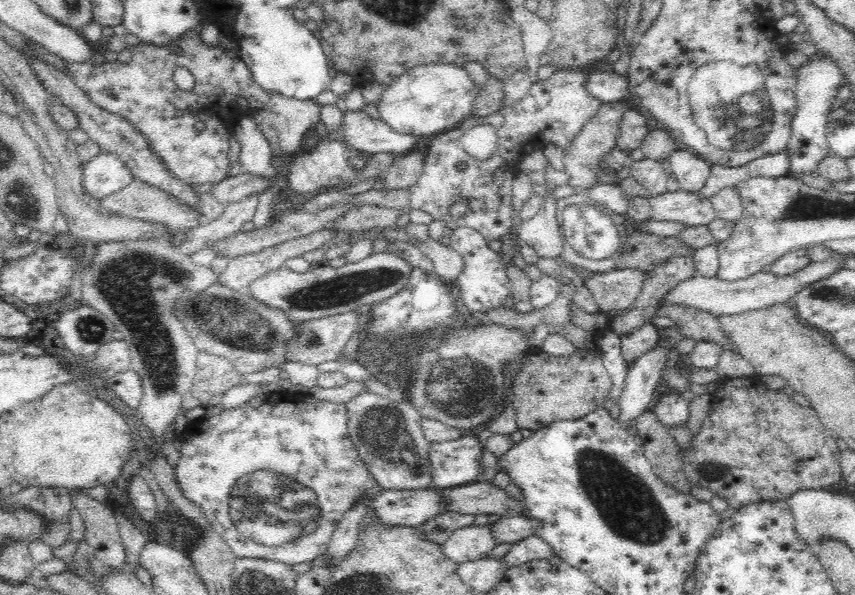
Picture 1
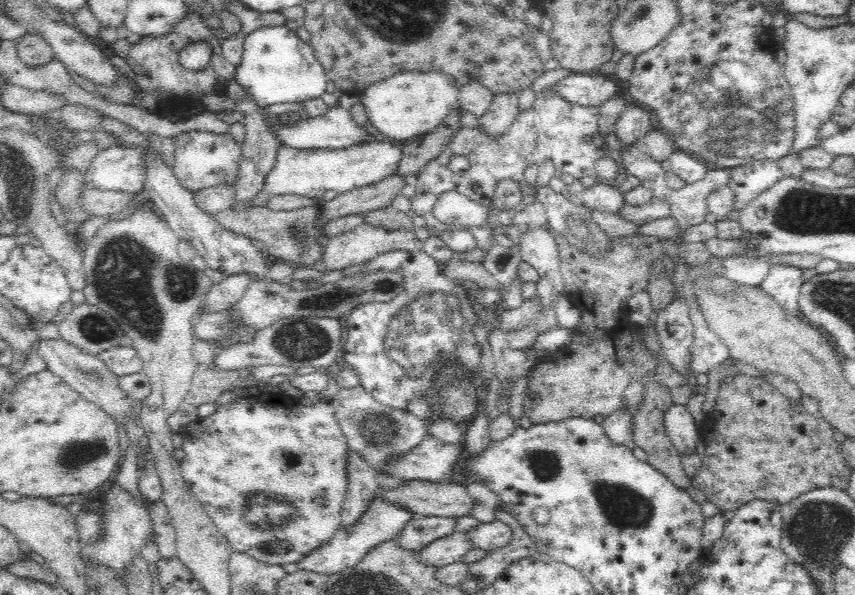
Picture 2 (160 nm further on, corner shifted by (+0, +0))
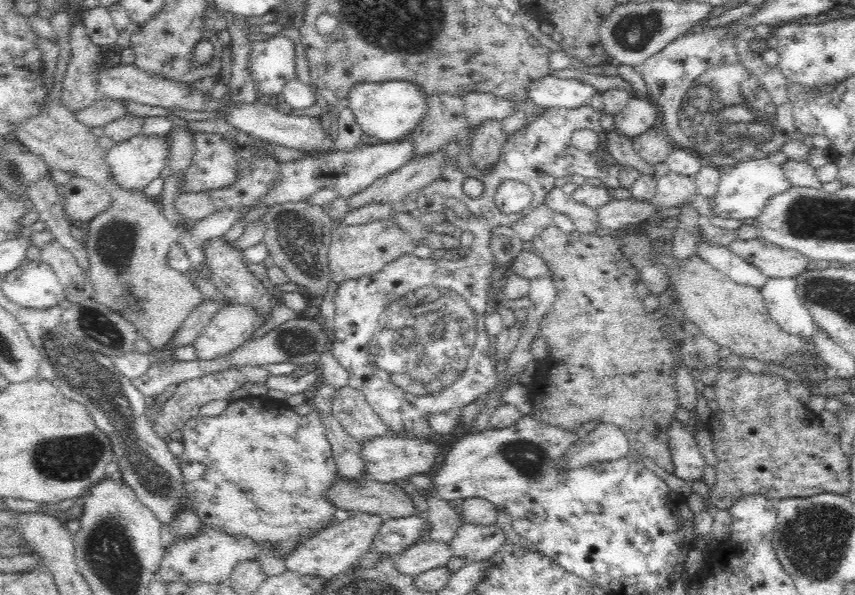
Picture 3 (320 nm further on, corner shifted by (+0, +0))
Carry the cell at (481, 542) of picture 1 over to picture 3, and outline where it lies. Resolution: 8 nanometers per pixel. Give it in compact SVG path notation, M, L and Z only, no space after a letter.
M431 540L428 543L420 542L395 556L395 563L402 574L416 576L433 568L446 566L452 556L450 544Z

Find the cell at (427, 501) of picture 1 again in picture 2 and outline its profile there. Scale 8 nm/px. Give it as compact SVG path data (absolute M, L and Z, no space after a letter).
M384 499L372 500L370 506L360 516L356 524L349 527L339 527L336 534L324 545L316 547L311 554L297 562L299 570L316 572L318 574L338 574L342 570L356 566L368 552L371 552L378 544L396 539L399 532L414 518L414 513L390 505Z

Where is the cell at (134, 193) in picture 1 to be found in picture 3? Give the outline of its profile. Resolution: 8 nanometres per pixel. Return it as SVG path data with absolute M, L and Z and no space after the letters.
M72 177L68 183L60 187L59 193L64 198L65 216L69 220L80 220L80 222L89 222L97 214L103 213L111 203L111 195L107 188L101 186L89 178Z

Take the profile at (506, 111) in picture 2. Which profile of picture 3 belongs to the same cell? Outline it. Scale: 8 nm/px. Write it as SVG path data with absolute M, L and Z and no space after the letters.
M486 120L473 135L468 154L472 158L471 166L476 170L486 172L498 162L507 140L502 125L502 120Z

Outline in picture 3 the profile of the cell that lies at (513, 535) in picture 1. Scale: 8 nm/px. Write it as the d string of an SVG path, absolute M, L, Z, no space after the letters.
M462 524L452 538L450 551L466 562L490 559L507 542L507 536L497 525Z

